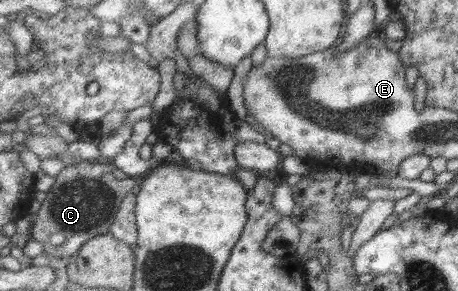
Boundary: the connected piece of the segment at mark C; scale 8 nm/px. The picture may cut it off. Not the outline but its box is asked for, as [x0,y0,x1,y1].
[31,159,142,259]

